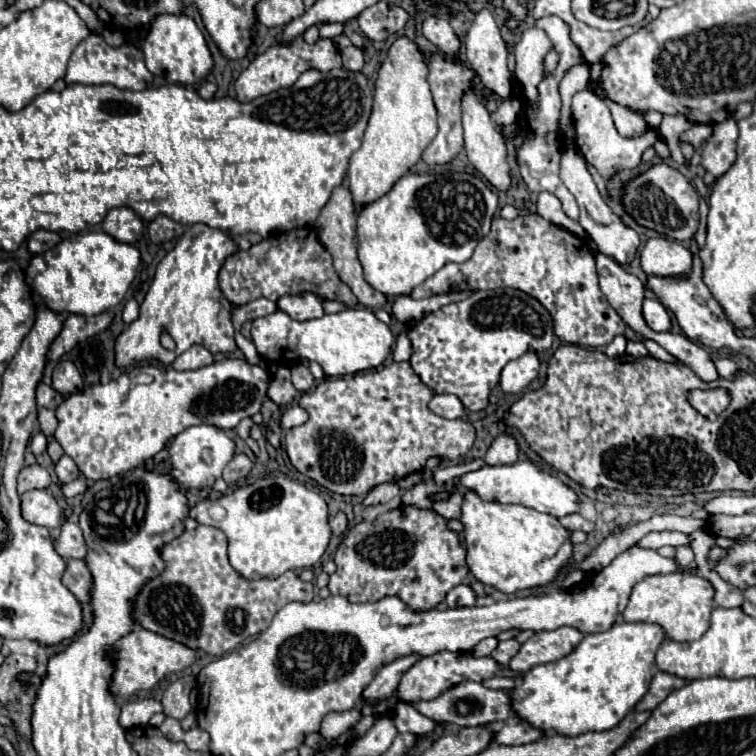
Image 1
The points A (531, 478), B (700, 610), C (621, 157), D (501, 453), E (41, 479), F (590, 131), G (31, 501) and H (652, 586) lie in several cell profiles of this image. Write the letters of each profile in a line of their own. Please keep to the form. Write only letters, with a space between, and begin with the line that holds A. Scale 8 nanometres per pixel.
A
B H
C F
D
E
G

